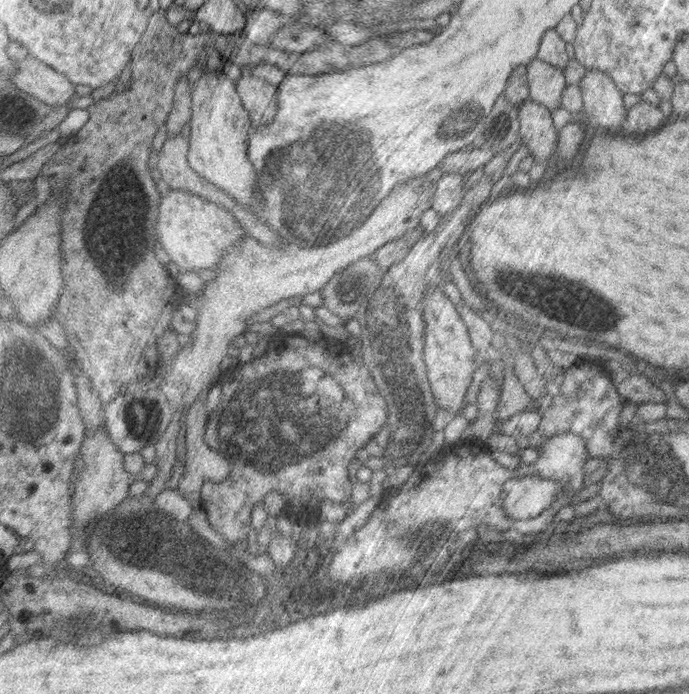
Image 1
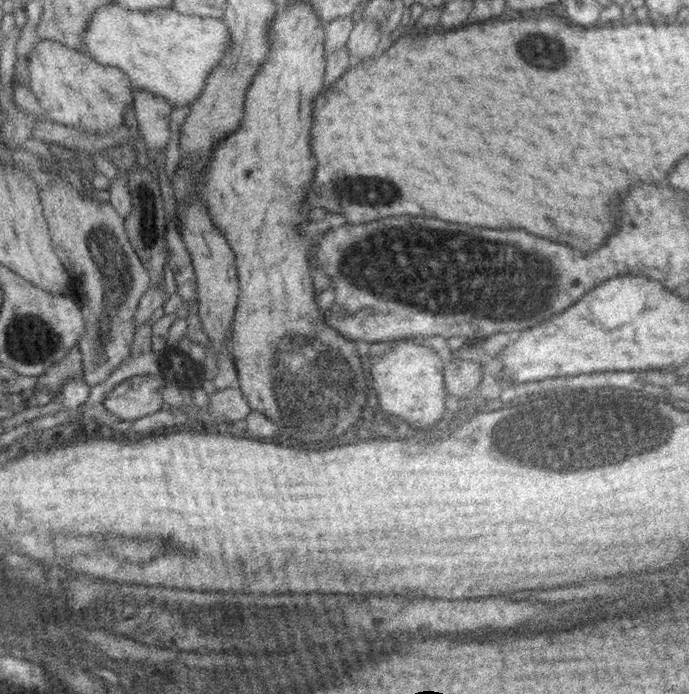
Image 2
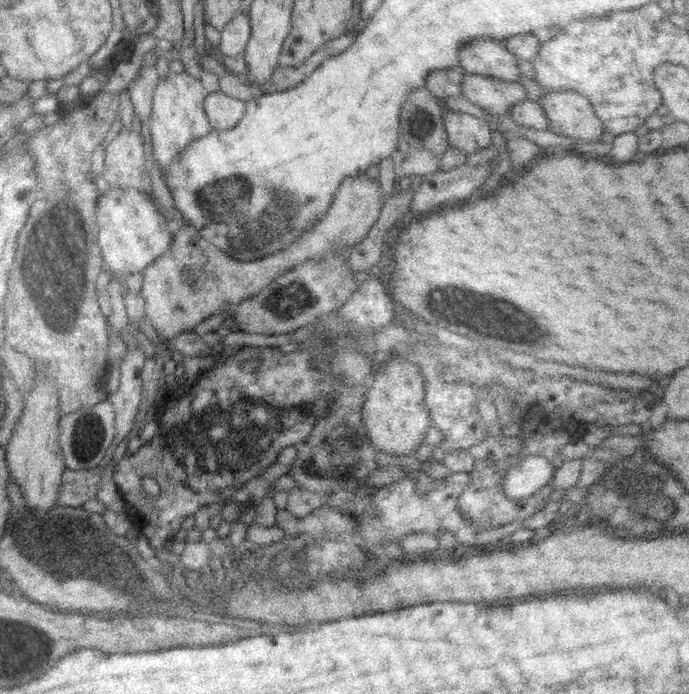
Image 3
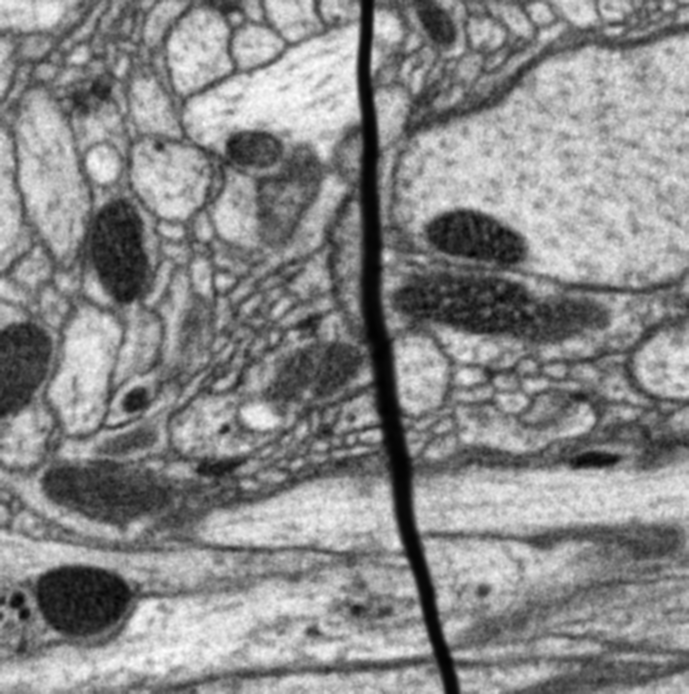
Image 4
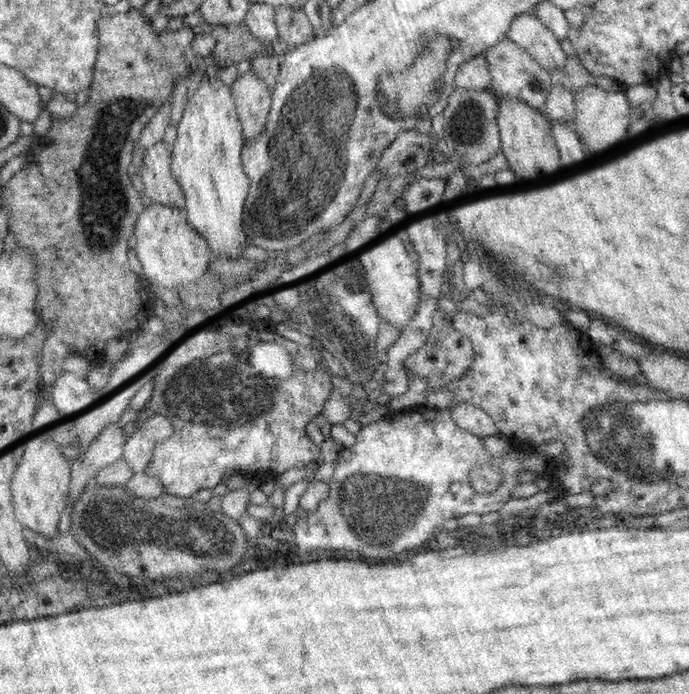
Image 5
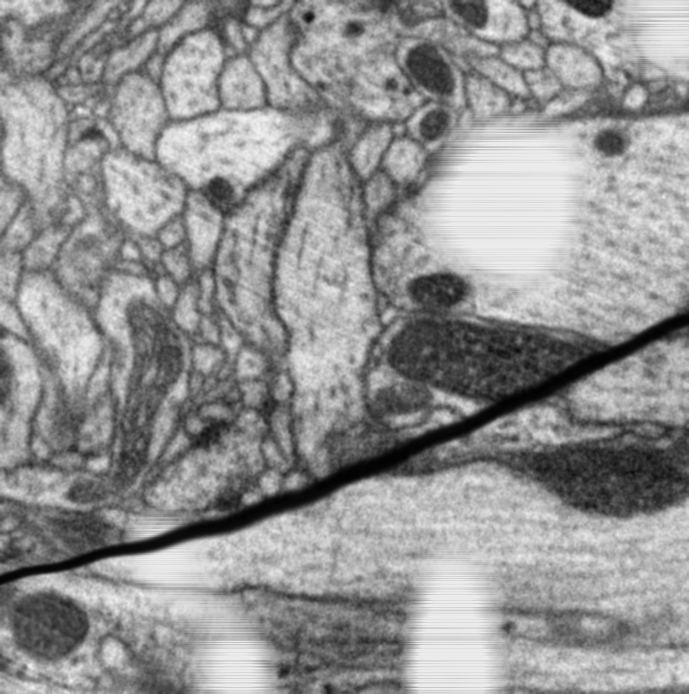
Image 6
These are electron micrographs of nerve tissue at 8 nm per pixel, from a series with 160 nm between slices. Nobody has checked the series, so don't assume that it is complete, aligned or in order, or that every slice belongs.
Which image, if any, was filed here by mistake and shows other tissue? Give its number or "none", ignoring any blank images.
none

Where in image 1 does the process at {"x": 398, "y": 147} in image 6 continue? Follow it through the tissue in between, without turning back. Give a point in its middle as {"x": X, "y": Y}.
{"x": 257, "y": 277}

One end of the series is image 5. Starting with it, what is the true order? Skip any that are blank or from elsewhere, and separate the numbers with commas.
5, 1, 3, 4, 6, 2

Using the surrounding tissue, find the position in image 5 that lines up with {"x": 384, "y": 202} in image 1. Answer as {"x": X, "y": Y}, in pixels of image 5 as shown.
{"x": 342, "y": 190}

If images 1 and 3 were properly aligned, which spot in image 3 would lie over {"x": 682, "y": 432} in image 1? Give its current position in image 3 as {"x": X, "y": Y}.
{"x": 650, "y": 453}

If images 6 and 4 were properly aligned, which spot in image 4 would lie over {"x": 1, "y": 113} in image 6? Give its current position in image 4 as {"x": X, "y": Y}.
{"x": 0, "y": 96}

